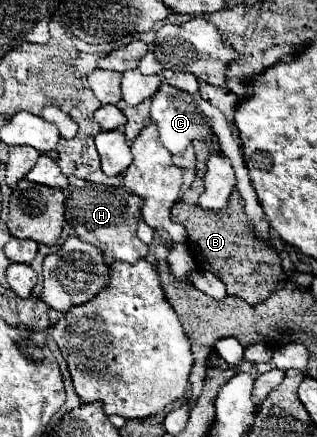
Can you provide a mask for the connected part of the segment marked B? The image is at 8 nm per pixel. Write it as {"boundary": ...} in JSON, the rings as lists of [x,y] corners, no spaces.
{"boundary":[[[197,146],[197,176],[191,182],[189,190],[181,194],[177,204],[171,210],[171,220],[187,228],[187,244],[195,258],[195,264],[201,272],[211,272],[223,280],[229,296],[239,296],[249,304],[263,302],[275,290],[283,288],[287,278],[283,274],[281,258],[277,250],[265,240],[257,238],[251,218],[245,214],[243,198],[237,190],[231,192],[231,200],[221,210],[205,210],[199,206],[199,196],[203,192],[203,174],[207,170],[207,152]]]}

